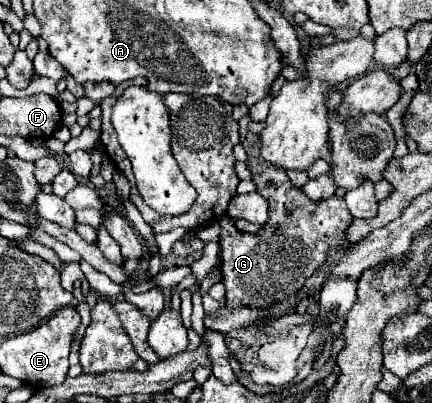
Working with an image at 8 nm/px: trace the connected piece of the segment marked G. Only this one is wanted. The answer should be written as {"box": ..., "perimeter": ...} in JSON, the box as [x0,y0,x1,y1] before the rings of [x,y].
{"box":[221,116,353,308],"perimeter":[[[243,116],[239,120],[241,144],[249,154],[247,164],[253,172],[257,192],[269,200],[269,220],[267,226],[257,234],[239,232],[231,222],[221,222],[221,274],[227,288],[227,308],[267,308],[297,292],[305,284],[305,280],[325,262],[327,252],[337,246],[335,242],[347,242],[347,228],[353,222],[353,216],[349,216],[343,198],[331,196],[327,200],[313,202],[305,196],[303,190],[291,184],[285,170],[267,166],[267,162],[263,162],[259,154],[259,136],[249,132],[251,122],[251,116]]]}

